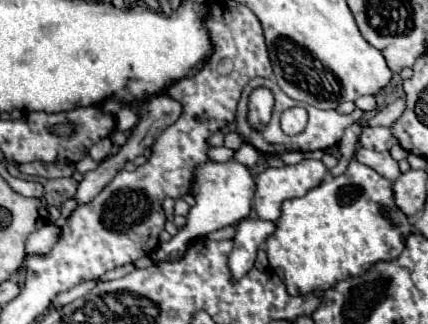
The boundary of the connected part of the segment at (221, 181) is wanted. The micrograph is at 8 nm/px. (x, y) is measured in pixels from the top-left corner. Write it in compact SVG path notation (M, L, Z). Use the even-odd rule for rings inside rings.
M205 161L195 169L195 179L191 185L191 193L195 197L195 205L191 207L187 215L187 223L177 231L171 241L163 243L155 251L157 261L177 261L183 257L187 247L191 247L195 241L203 239L211 231L217 231L227 225L235 225L249 217L251 213L251 197L255 191L253 177L249 169L237 161L217 163L217 161Z

